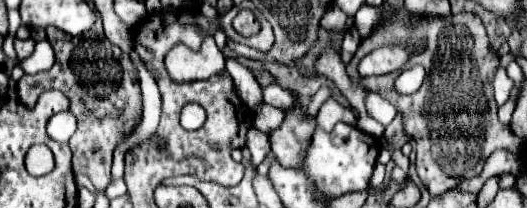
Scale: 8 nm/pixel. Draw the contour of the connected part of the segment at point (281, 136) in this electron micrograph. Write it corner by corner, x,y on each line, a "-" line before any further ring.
290,90
290,94
294,96
294,108
288,108
284,122
270,132
270,148
282,166
296,168
302,162
302,152
310,142
316,120
308,118
298,92

